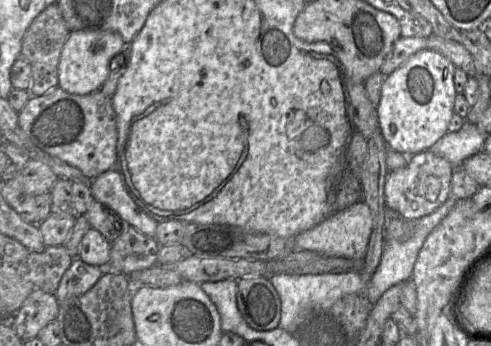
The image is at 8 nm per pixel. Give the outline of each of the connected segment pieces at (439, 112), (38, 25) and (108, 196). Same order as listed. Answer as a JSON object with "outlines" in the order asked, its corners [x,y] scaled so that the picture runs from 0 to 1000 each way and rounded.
{"outlines":[[[[870,139],[786,223],[766,315],[772,379],[790,428],[839,451],[876,431],[912,384],[931,275],[927,199],[906,165]]],[[[116,9],[94,20],[55,81],[45,116],[43,159],[57,173],[63,191],[65,240],[57,260],[63,277],[90,275],[118,249],[122,153],[141,92],[141,81]]],[[[238,488],[181,520],[181,538],[193,581],[232,610],[259,650],[316,688],[322,645],[277,587]]]]}

